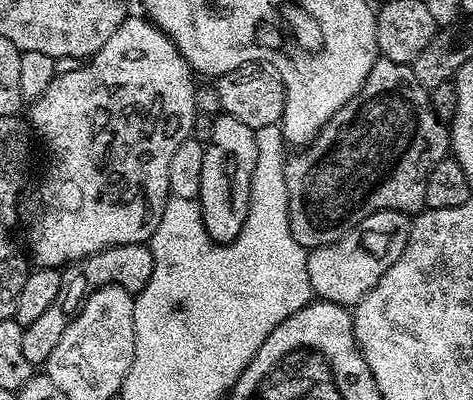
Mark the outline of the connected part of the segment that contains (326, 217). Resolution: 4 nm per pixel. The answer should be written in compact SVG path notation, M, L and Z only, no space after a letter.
M379 58L372 66L364 86L314 135L313 140L295 154L287 155L284 182L288 182L288 218L292 238L307 250L336 242L368 214L396 210L407 214L423 211L428 174L451 151L447 125L434 113L427 88L416 82L409 64Z

